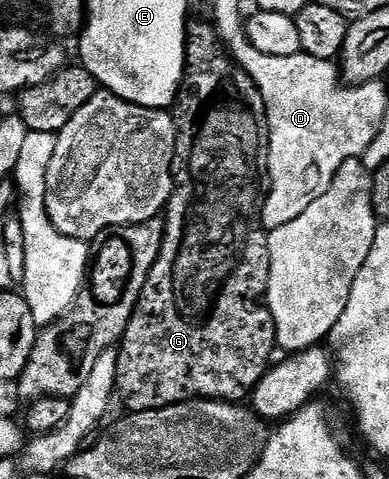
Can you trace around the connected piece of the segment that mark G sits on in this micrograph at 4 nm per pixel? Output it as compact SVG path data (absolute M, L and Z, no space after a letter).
M189 23L184 59L184 89L174 105L174 187L166 209L162 250L118 345L116 392L128 412L158 410L197 398L247 401L273 363L272 351L278 348L274 318L266 303L270 278L268 232L260 217L268 171L266 106L252 79L226 54L211 23Z

